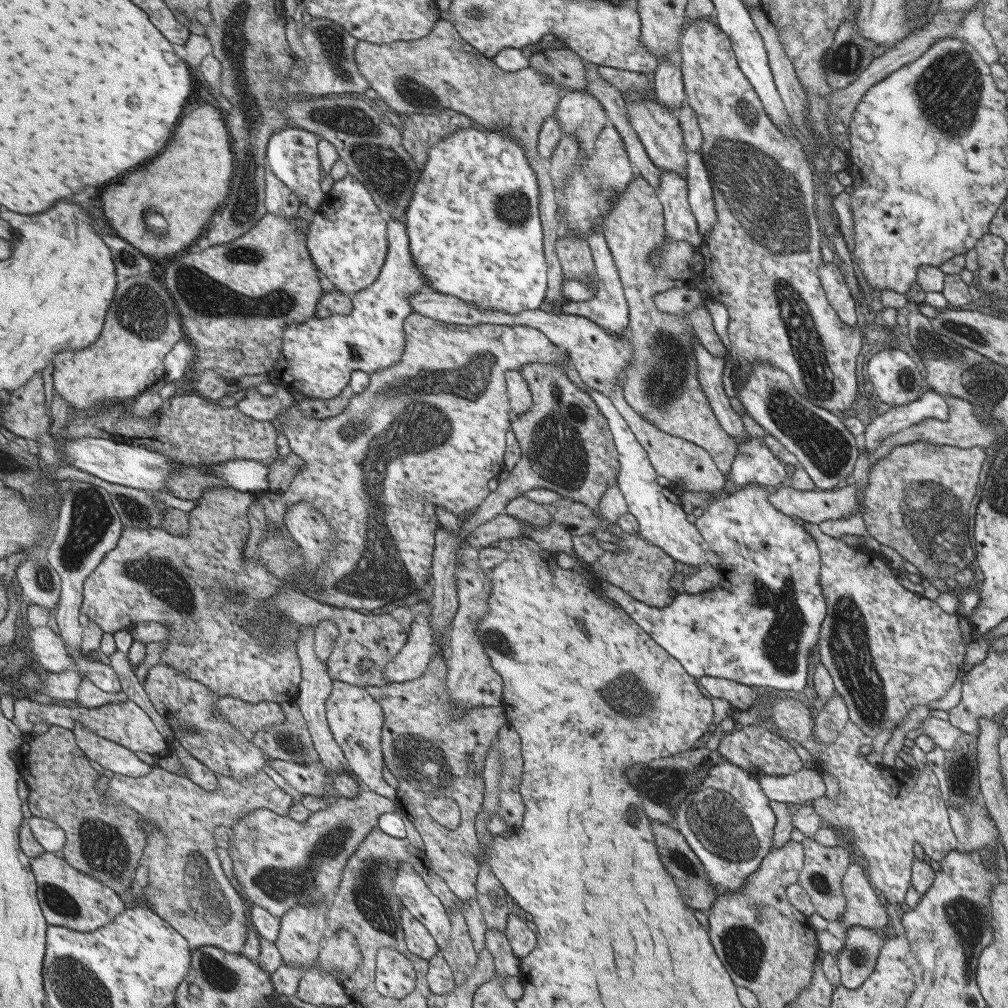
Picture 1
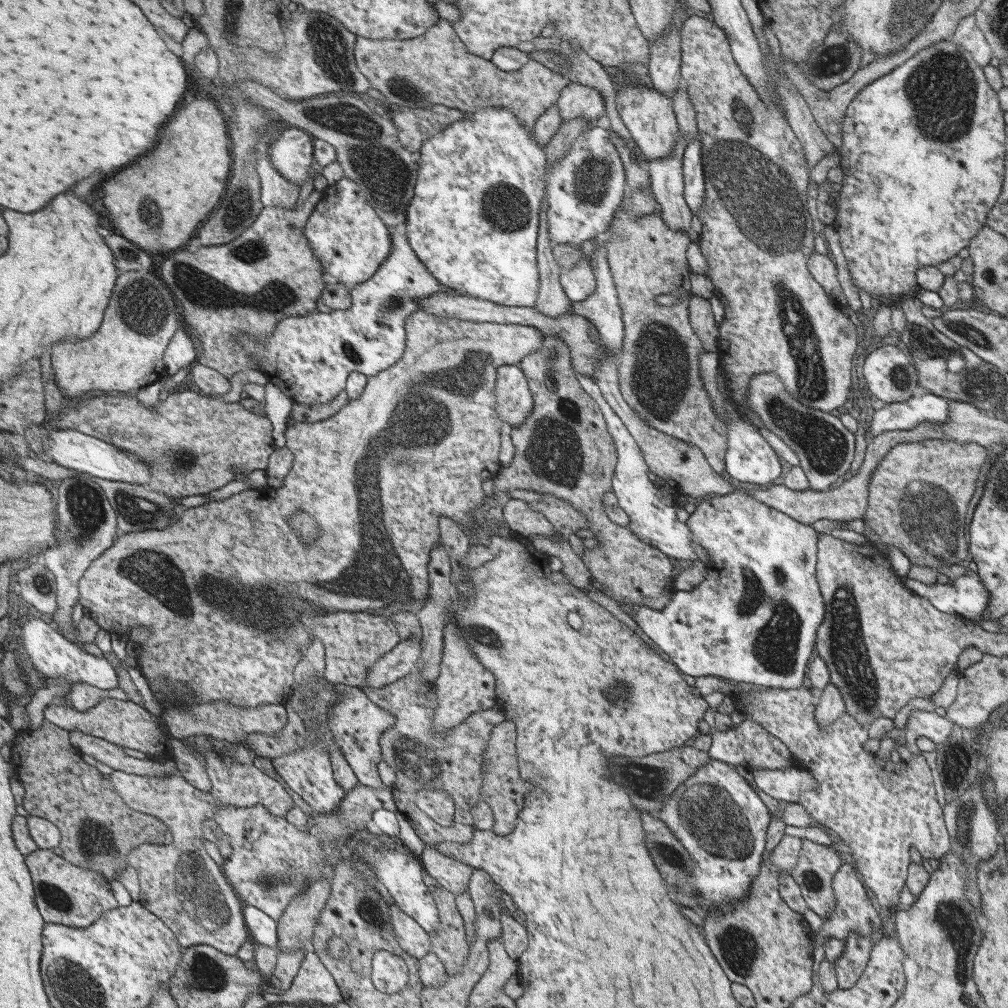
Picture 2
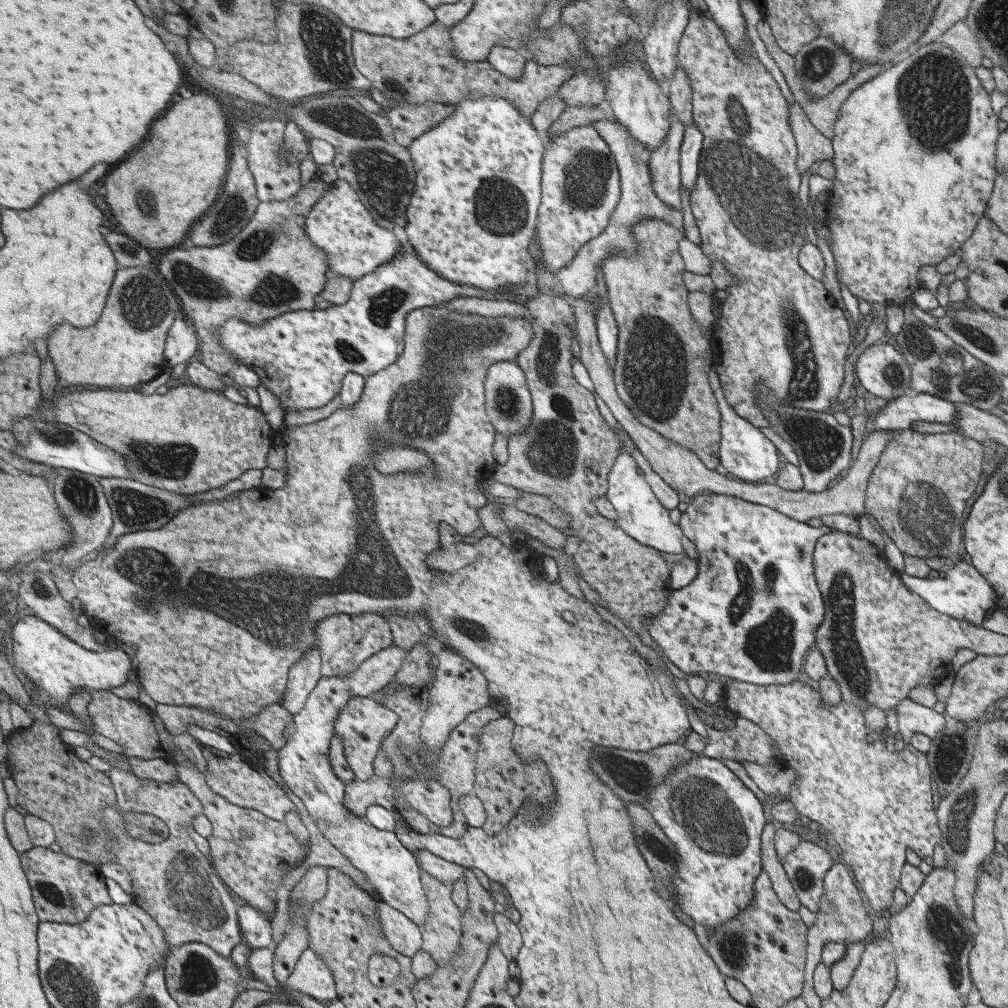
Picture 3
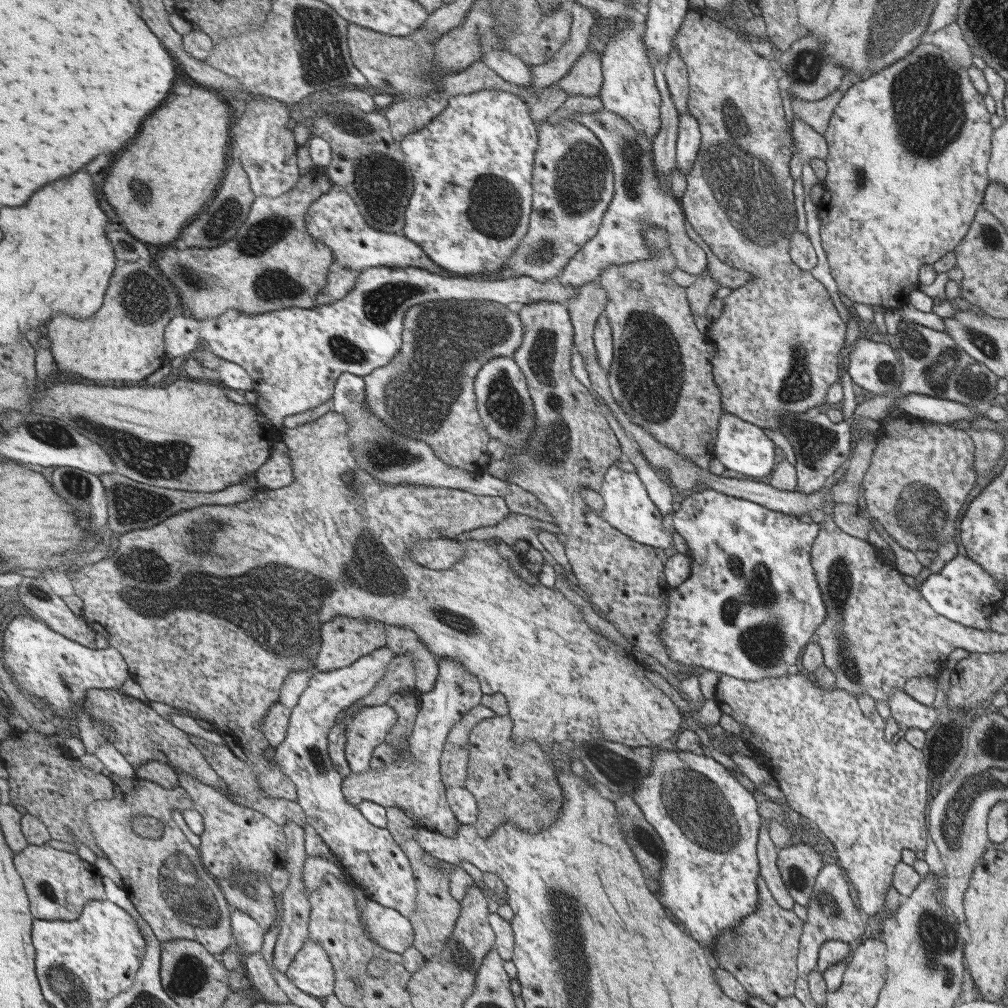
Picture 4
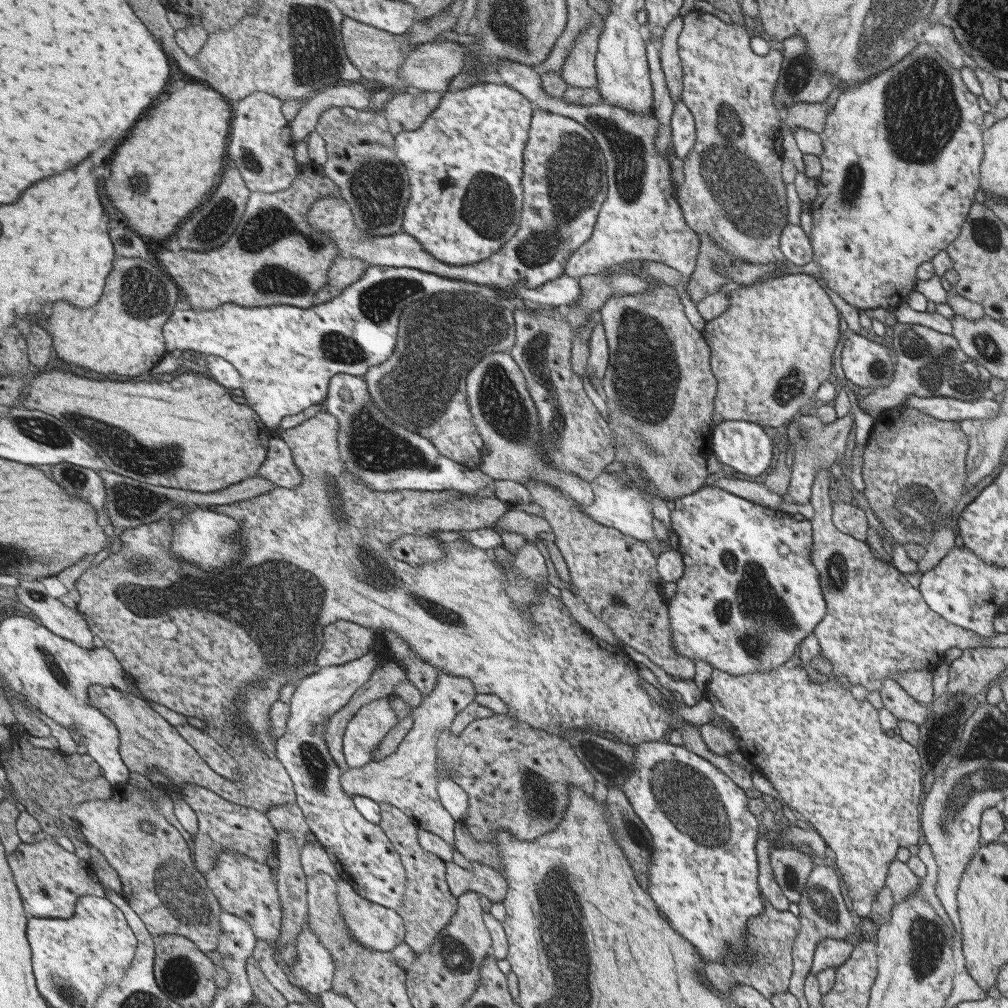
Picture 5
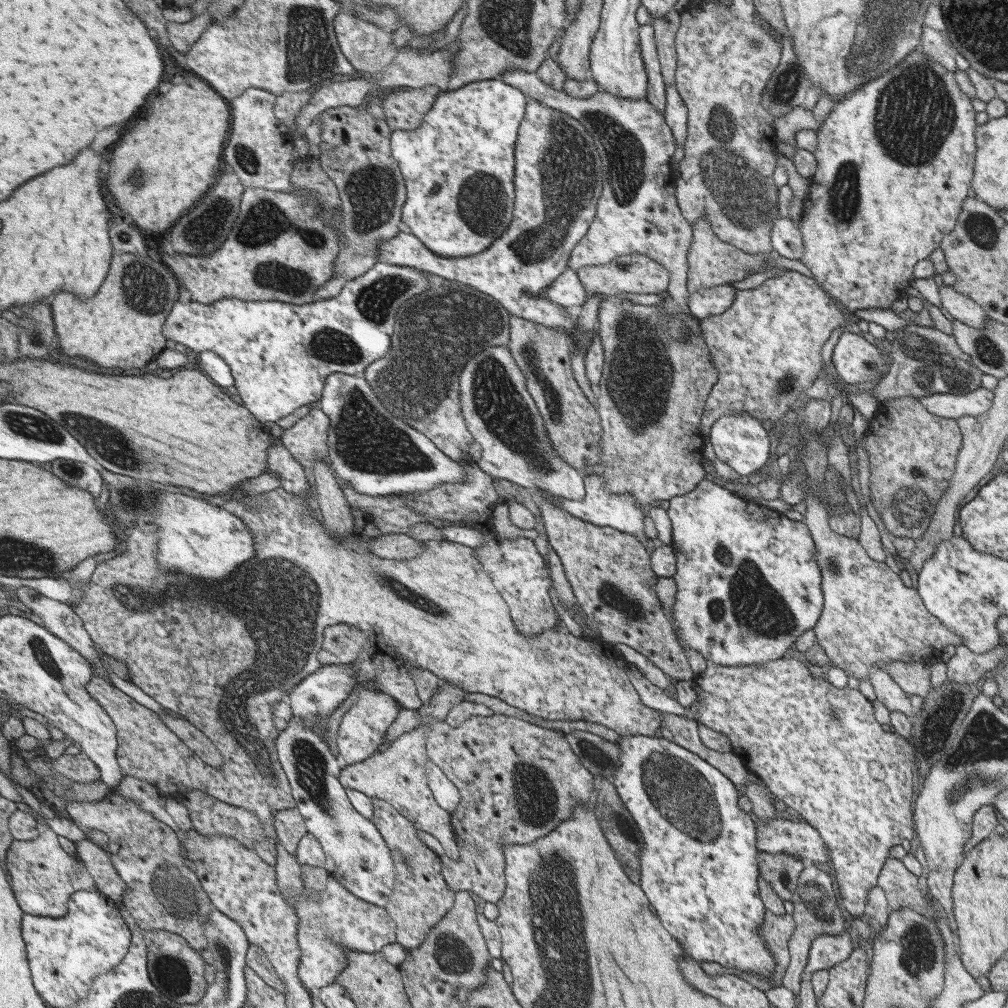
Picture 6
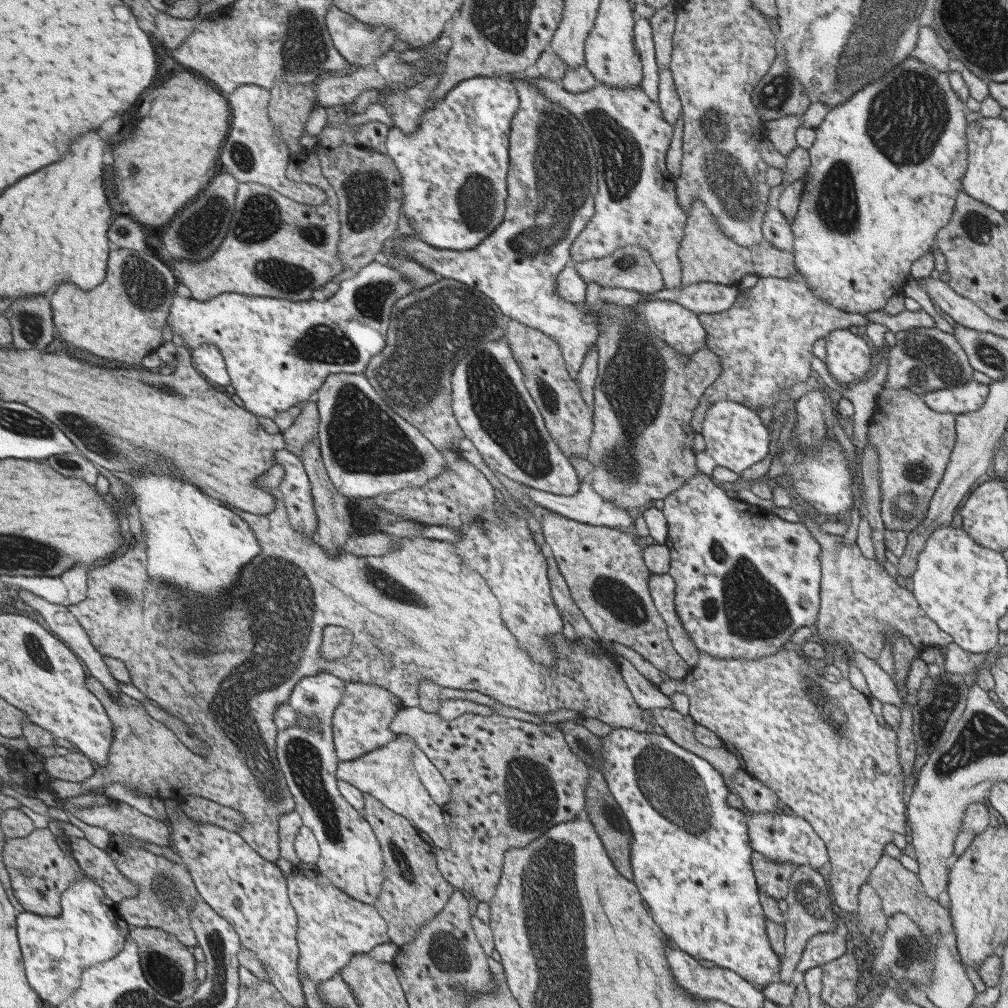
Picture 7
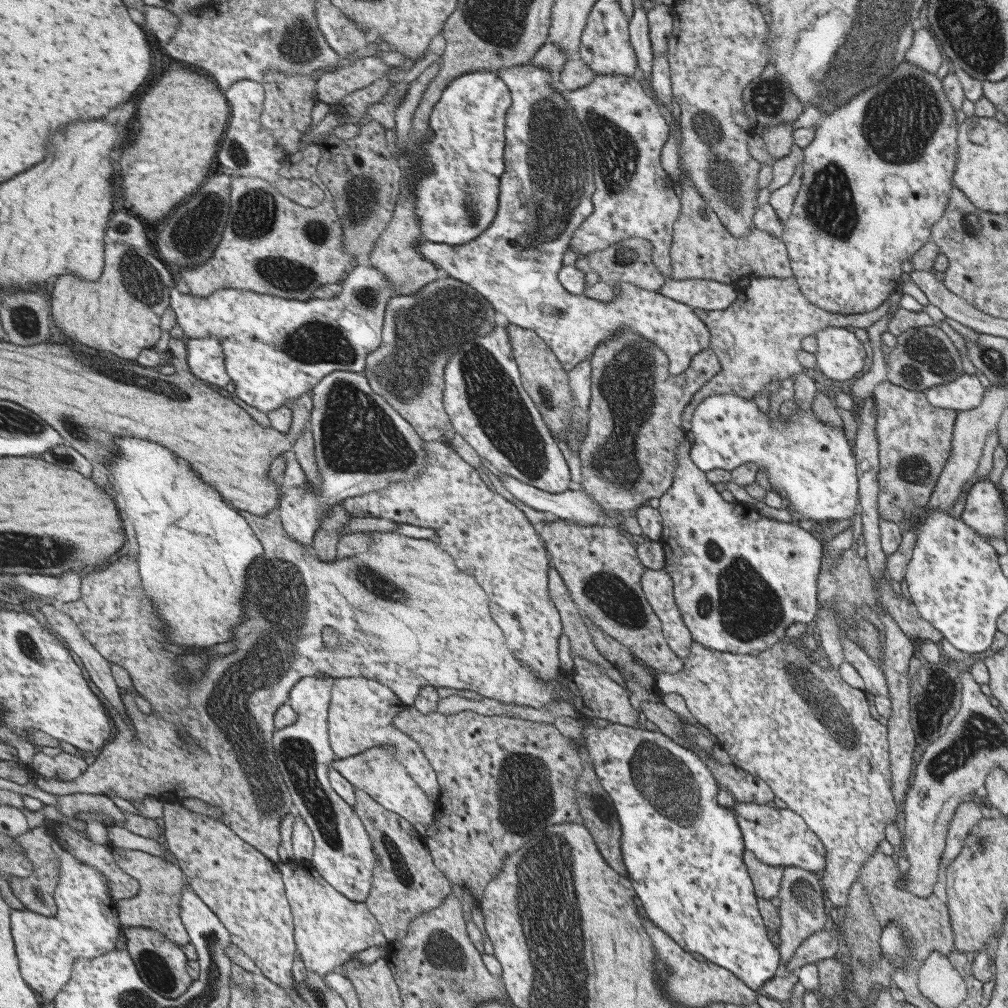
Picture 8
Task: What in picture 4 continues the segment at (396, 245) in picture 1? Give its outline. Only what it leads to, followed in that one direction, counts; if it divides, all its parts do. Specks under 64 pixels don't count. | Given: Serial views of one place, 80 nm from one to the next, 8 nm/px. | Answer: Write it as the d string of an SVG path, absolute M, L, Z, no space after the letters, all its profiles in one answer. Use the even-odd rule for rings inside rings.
M385 265L369 268L359 274L355 288L343 299L330 302L328 305L306 308L284 308L263 314L248 314L241 310L229 309L217 318L187 318L176 316L167 325L165 331L167 359L179 356L191 356L191 350L199 344L211 344L211 352L224 360L235 362L247 369L254 380L253 393L257 396L259 410L270 420L273 426L283 428L285 418L292 414L313 410L334 398L338 378L345 373L366 377L374 370L385 367L400 353L404 345L404 320L409 308L422 302L433 300L480 300L498 302L505 305L509 302L521 302L524 305L535 301L563 302L569 300L577 288L533 280L525 276L508 279L467 279L465 277L445 276L425 270L422 267Z

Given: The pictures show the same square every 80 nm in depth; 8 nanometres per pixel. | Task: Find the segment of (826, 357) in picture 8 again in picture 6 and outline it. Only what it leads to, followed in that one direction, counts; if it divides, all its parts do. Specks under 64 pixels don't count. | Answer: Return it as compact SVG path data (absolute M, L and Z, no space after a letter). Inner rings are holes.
M843 331L833 347L831 365L843 384L879 382L887 372L882 352L857 334Z

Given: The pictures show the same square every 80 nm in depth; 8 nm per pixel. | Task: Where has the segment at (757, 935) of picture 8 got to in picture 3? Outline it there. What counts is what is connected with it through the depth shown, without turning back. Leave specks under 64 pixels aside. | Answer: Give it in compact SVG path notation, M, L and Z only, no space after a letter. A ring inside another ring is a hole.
M702 755L690 758L687 763L683 763L681 767L677 767L670 774L666 775L664 783L649 787L648 797L645 804L643 804L643 808L647 809L657 824L661 826L664 833L669 837L669 840L673 842L673 846L676 846L677 854L679 854L680 862L678 862L677 874L674 874L675 882L673 882L673 884L675 884L675 892L677 892L677 906L681 908L681 912L689 914L695 924L703 926L703 928L699 928L701 932L708 933L709 928L716 927L722 922L728 921L730 918L735 918L740 910L746 909L746 906L751 904L751 900L753 896L755 896L755 880L757 874L761 872L761 864L759 864L759 836L761 836L763 824L765 824L761 805L762 804L759 804L759 800L753 796L753 792L751 792L721 760L707 758Z

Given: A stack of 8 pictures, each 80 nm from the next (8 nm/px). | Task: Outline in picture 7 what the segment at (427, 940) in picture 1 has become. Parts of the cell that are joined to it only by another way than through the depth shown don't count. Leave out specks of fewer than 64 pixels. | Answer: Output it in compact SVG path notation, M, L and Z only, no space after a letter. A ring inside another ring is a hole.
M300 868L287 879L288 893L299 918L299 969L306 978L323 984L343 970L353 954L370 953L380 944L392 941L389 923L375 905L353 898L327 877L315 878Z

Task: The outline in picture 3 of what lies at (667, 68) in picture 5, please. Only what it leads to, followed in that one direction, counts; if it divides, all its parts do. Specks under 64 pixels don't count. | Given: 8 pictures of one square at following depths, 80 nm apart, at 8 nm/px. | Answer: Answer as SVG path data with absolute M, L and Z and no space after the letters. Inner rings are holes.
M676 67L673 77L669 81L669 96L670 108L673 110L673 115L677 117L677 121L683 127L692 124L692 110L690 104L690 83L687 75Z

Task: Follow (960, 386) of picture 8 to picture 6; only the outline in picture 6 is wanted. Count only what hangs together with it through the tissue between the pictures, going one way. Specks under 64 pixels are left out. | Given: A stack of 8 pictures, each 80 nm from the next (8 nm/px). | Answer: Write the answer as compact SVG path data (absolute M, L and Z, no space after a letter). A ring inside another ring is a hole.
M978 386L965 394L931 394L922 396L919 401L925 409L939 417L958 420L963 416L977 416L991 406L992 391Z

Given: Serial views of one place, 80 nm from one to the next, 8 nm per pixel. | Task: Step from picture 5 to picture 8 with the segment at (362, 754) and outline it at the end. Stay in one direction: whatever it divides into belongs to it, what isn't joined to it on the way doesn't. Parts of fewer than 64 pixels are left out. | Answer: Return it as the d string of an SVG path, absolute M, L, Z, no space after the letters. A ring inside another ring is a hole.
M356 676L355 678L336 677L332 686L332 706L329 709L329 736L337 758L357 756L366 750L389 745L395 749L395 760L409 770L409 776L435 802L440 795L440 783L435 771L423 758L419 746L409 746L409 734L395 725L395 718L407 710L392 688L376 679Z

